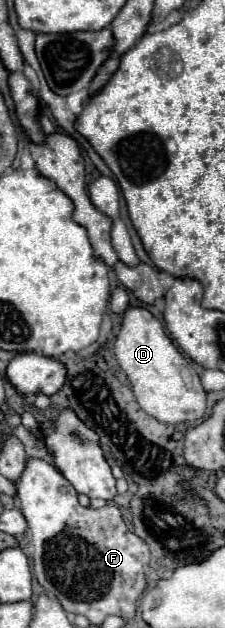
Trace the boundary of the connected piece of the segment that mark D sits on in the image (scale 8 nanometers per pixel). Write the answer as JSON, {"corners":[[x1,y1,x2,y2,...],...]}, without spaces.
{"corners":[[143,305,127,307,115,339,115,357,127,375,137,403,161,423,195,423,205,413,205,389,193,363,173,345,159,319]]}

